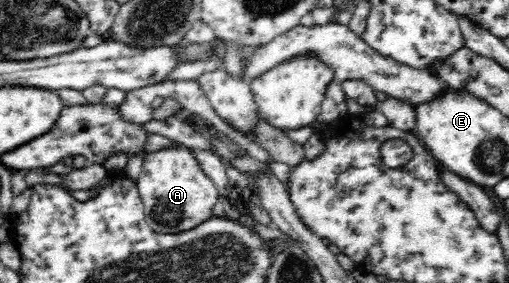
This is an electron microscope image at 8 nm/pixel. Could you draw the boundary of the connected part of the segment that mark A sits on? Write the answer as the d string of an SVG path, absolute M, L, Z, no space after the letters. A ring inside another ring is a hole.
M171 145L144 157L141 174L136 183L144 204L146 222L157 233L189 231L213 217L213 208L219 195L211 179L201 170L193 153L189 147Z

